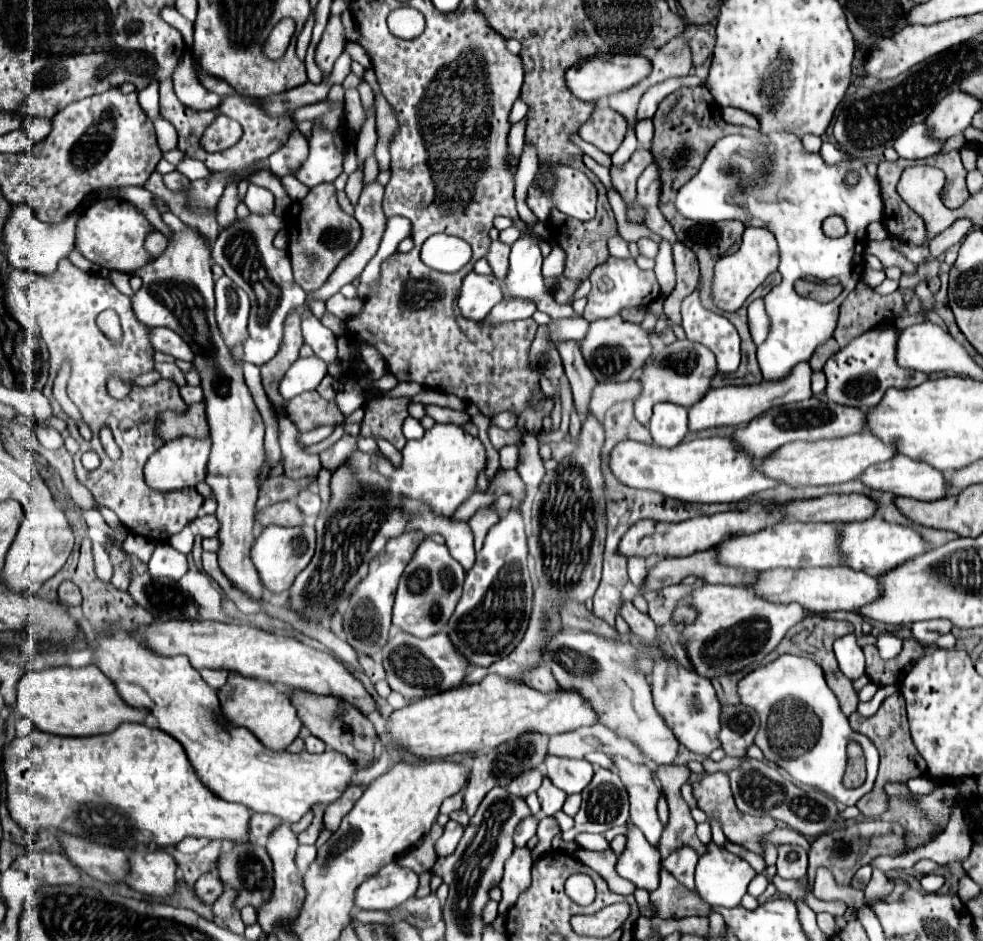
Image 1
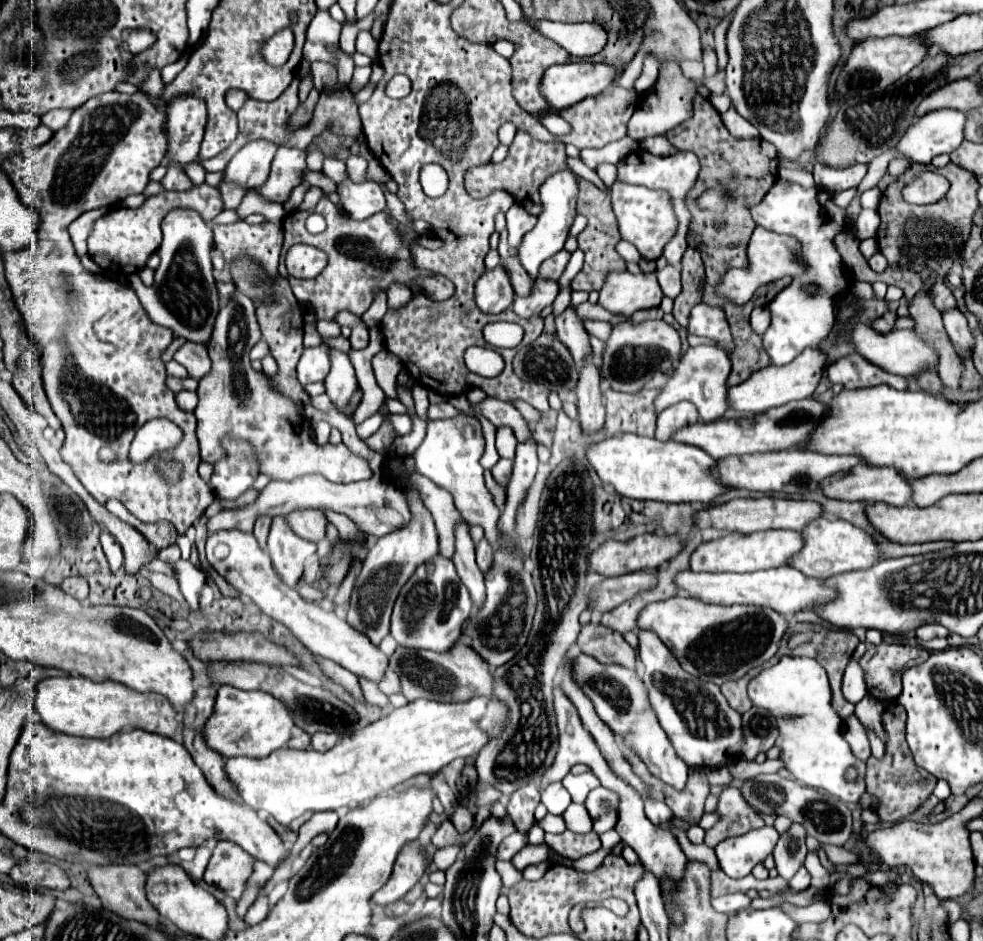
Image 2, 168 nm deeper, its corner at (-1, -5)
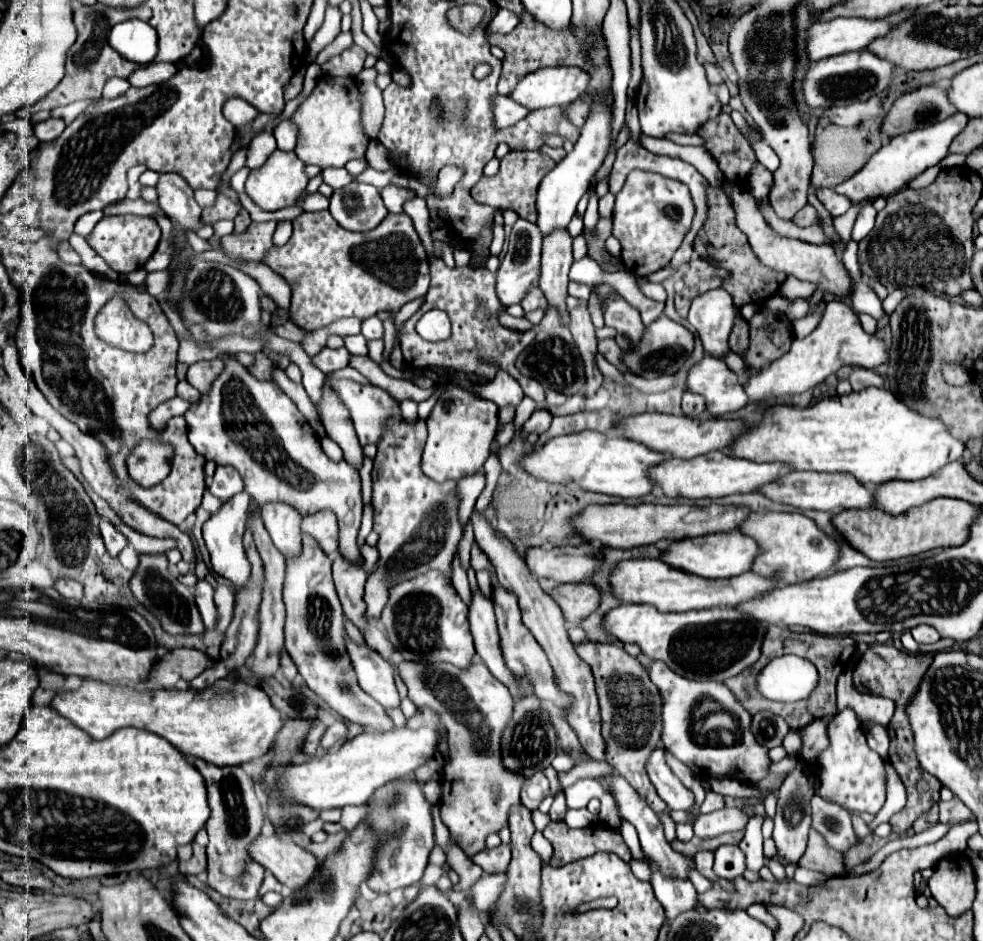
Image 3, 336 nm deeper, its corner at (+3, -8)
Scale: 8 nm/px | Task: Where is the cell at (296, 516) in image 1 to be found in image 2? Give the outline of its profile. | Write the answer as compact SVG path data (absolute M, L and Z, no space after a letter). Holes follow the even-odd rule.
M320 509L292 511L292 513L286 515L286 521L288 521L290 529L302 539L308 539L308 541L314 541L314 543L324 539L326 519L324 519L324 513Z

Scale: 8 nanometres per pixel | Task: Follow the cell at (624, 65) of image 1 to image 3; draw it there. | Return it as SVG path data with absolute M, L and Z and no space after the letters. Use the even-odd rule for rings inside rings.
M542 68L530 72L512 90L512 100L528 110L566 106L588 86L590 76L580 68Z

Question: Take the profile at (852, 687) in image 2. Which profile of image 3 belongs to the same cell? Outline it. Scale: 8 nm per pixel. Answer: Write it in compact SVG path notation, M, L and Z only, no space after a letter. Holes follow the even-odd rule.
M852 710L840 712L828 726L830 746L820 754L820 770L816 776L816 794L828 798L832 804L840 804L850 812L870 812L878 810L886 802L886 772L884 760L878 752L870 750L866 742L866 732Z

